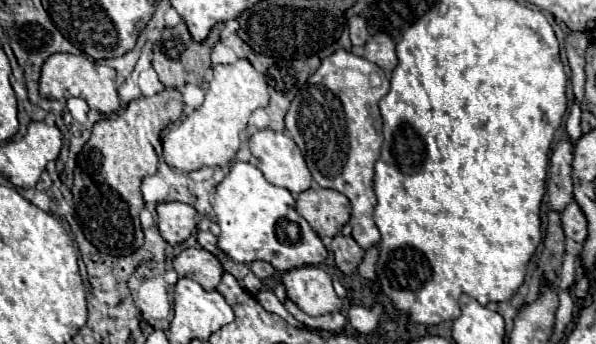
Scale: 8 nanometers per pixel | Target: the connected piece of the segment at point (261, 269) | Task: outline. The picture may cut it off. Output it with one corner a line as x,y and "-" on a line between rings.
259,260
259,262
253,262
251,264
251,270
259,276
259,278
263,278
263,280
267,280
267,278
271,278
271,276
275,276
275,270
273,270
273,266
269,264
269,262
263,262
263,260

